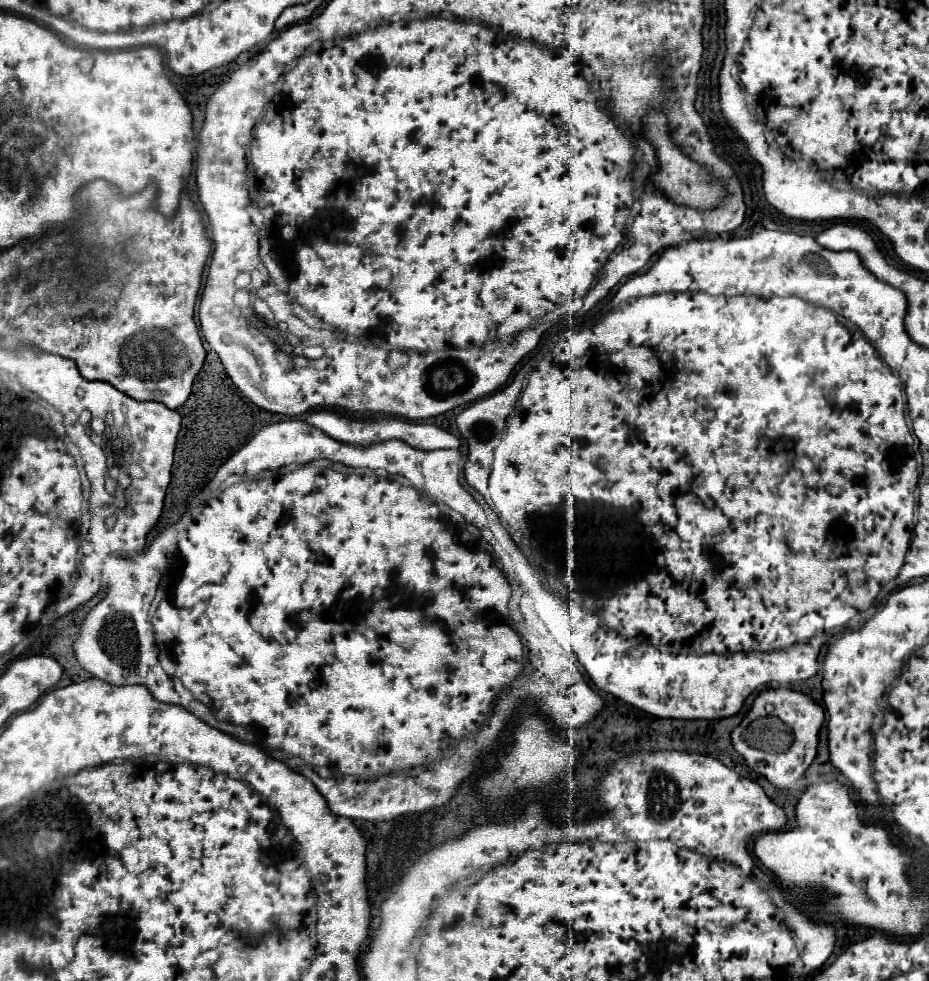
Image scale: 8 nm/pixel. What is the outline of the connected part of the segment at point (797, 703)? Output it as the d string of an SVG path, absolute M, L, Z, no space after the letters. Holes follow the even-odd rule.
M770 689L756 697L752 709L746 713L742 723L732 731L732 743L734 743L734 749L746 759L750 769L754 769L762 777L766 777L774 787L778 787L782 791L790 791L794 795L796 791L804 789L804 771L810 767L810 763L816 757L818 733L822 729L822 723L824 723L824 711L818 703L814 703L812 697L798 693L798 691L790 691L790 689ZM766 703L774 703L772 713L766 711ZM772 721L774 723L782 721L782 725L788 725L788 727L774 727Z

